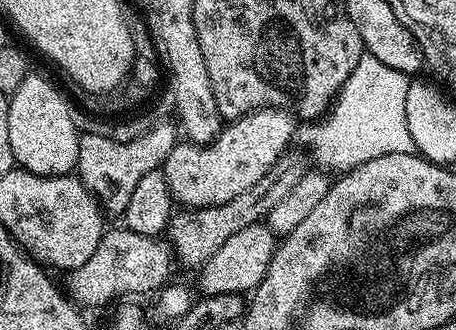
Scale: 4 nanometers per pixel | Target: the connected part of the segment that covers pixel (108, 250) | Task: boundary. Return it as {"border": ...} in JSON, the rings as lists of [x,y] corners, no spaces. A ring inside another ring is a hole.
{"border":[[[107,229],[103,232],[97,253],[93,253],[93,257],[85,261],[85,265],[70,272],[72,291],[70,294],[76,304],[87,308],[103,307],[110,299],[139,297],[135,295],[147,295],[150,291],[155,293],[172,282],[171,266],[176,266],[176,263],[177,258],[171,250],[170,242],[162,238],[138,235],[126,229],[120,231]],[[122,295],[127,296],[122,297]]]}

